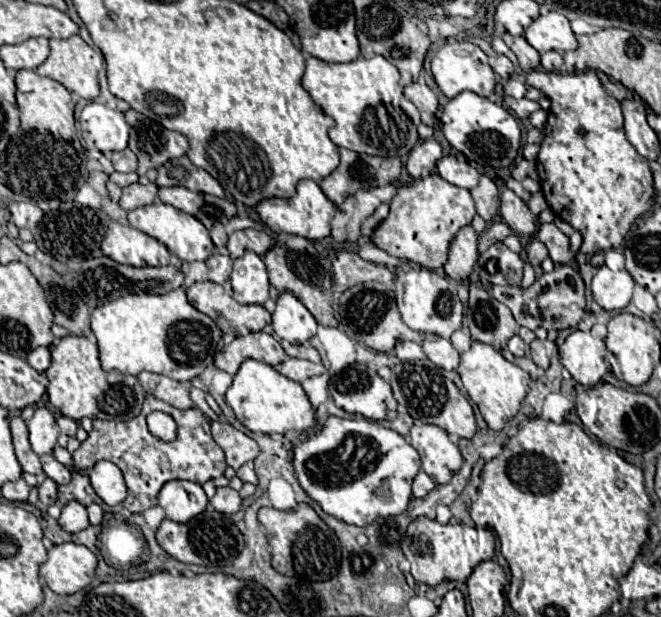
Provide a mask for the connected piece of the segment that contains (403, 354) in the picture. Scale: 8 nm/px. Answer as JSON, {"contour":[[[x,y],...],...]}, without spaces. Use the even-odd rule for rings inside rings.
{"contour":[[[400,341],[396,345],[396,355],[400,361],[418,361],[418,359],[424,359],[424,351],[418,343],[414,341]]]}

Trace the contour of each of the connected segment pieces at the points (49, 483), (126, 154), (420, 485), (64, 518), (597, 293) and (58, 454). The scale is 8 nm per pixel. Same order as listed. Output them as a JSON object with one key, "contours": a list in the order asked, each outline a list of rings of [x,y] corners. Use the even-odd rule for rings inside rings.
{"contours":[[[[46,477],[46,479],[38,485],[38,495],[40,495],[40,501],[42,501],[44,505],[56,503],[56,483]]],[[[124,149],[120,153],[112,153],[110,159],[114,163],[114,169],[116,171],[122,171],[122,173],[136,171],[136,167],[138,167],[138,159],[136,159],[136,155],[130,149]]],[[[418,471],[418,475],[414,477],[414,483],[412,483],[412,495],[414,497],[424,497],[434,487],[436,487],[436,483],[424,471]]],[[[70,501],[62,507],[62,515],[58,519],[60,527],[68,533],[78,533],[88,527],[88,515],[86,507],[82,507],[78,501]]],[[[622,249],[608,250],[604,256],[604,264],[592,279],[592,297],[602,309],[622,311],[630,303],[636,283],[625,269]]],[[[56,445],[56,447],[54,447],[54,451],[52,451],[52,457],[54,457],[56,461],[60,461],[62,465],[66,465],[70,471],[74,471],[74,461],[72,461],[72,455],[70,455],[70,451],[68,451],[68,449],[64,449],[64,447]]]]}

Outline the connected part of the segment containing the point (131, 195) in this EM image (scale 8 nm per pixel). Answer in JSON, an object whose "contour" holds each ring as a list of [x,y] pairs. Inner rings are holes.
{"contour":[[[132,183],[132,185],[128,185],[128,187],[122,189],[122,197],[120,197],[118,203],[120,203],[122,209],[132,211],[136,207],[156,203],[156,195],[158,195],[158,187],[154,183],[148,183],[148,185]]]}

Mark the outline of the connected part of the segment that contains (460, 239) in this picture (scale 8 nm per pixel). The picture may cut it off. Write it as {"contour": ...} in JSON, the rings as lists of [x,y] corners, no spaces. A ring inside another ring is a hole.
{"contour":[[[468,225],[462,227],[458,231],[458,235],[454,237],[452,245],[450,245],[450,255],[448,255],[448,263],[444,265],[444,271],[450,279],[454,281],[466,281],[472,271],[474,271],[474,263],[478,259],[478,235],[476,231]]]}

